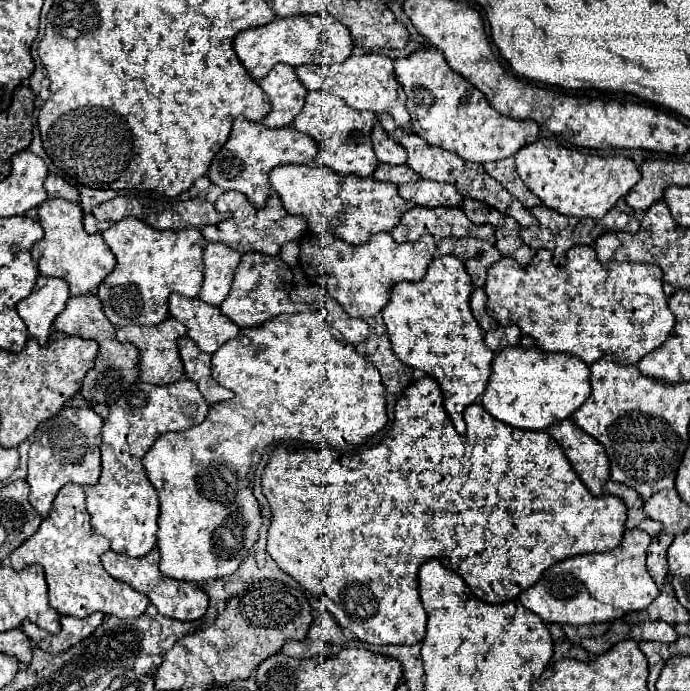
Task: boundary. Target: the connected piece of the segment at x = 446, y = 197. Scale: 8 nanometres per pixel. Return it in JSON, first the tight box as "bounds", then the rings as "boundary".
{"bounds":[398,180,462,206],"boundary":[[[418,180],[418,182],[408,182],[398,186],[398,194],[404,200],[412,200],[418,206],[460,206],[462,196],[452,184],[440,184],[440,182],[430,182],[430,180]]]}

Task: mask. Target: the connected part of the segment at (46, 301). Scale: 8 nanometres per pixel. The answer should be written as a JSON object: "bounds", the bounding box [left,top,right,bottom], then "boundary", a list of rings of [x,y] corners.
{"bounds":[18,276,70,346],"boundary":[[[38,276],[30,296],[18,302],[18,314],[40,346],[46,346],[52,322],[66,308],[68,298],[70,290],[66,280]]]}

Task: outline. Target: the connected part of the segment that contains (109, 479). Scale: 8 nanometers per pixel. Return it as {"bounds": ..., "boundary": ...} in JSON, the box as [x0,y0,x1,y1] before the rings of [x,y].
{"bounds":[84,380,210,556],"boundary":[[[178,380],[166,386],[134,382],[118,402],[110,406],[110,414],[102,426],[102,474],[96,486],[84,486],[86,510],[96,534],[110,540],[112,550],[126,556],[146,556],[156,546],[158,530],[158,494],[148,480],[142,456],[156,438],[168,430],[188,430],[200,424],[210,406],[192,380]]]}

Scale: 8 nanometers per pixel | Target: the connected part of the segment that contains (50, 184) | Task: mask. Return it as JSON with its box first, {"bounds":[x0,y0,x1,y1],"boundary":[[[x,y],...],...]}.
{"bounds":[44,174,80,202],"boundary":[[[56,174],[46,176],[44,188],[48,192],[48,198],[66,198],[70,202],[80,202],[78,190],[74,186],[70,186],[66,180],[62,180],[60,176],[56,176]]]}

